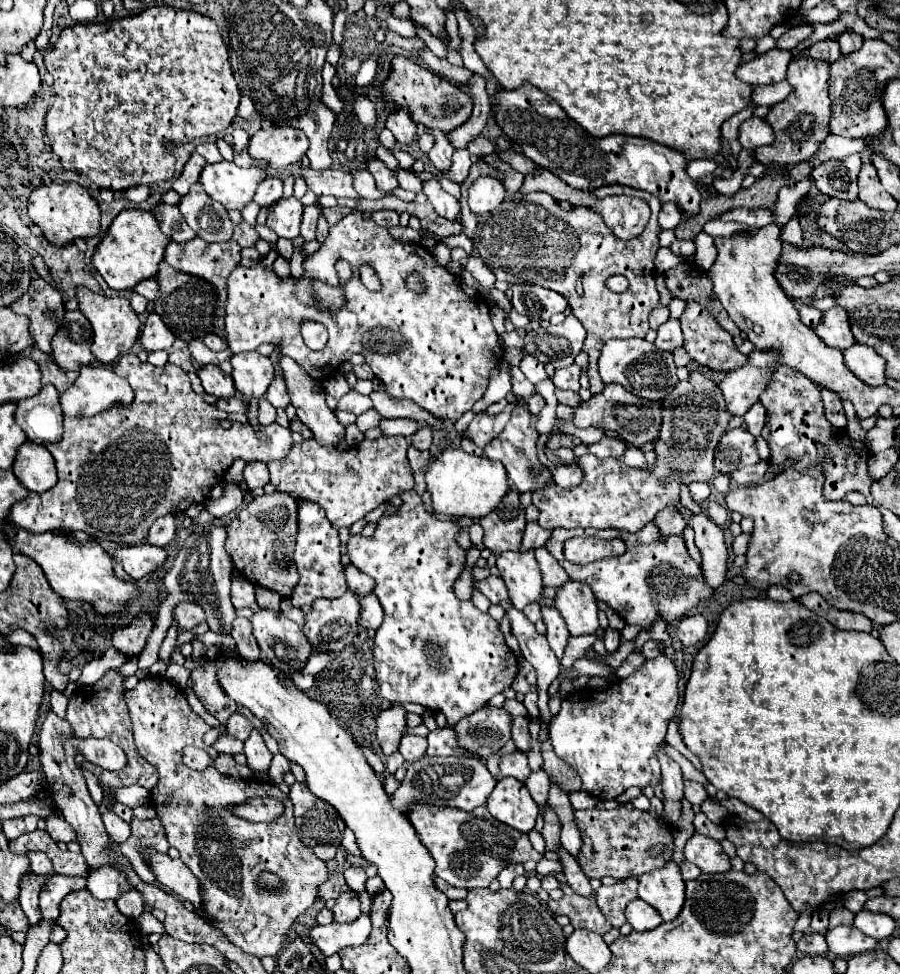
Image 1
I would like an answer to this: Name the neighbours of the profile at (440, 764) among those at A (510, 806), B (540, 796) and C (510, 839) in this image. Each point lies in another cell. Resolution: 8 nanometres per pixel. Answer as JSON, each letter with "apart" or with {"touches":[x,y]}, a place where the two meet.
{"A":{"touches":[491,792]},"B":"apart","C":{"touches":[443,806]}}

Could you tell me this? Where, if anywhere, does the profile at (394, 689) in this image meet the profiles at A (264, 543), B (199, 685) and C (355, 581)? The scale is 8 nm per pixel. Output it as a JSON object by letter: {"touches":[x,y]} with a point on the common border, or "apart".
{"A":"apart","B":"apart","C":{"touches":[365,573]}}

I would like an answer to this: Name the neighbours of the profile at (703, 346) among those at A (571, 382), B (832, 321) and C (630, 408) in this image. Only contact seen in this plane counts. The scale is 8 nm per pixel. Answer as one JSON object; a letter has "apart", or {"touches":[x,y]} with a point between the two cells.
{"A":"apart","B":"apart","C":"apart"}

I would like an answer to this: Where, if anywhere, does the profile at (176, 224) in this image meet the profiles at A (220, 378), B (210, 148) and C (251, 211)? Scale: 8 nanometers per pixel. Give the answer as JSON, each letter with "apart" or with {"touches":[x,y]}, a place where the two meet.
{"A":"apart","B":"apart","C":"apart"}

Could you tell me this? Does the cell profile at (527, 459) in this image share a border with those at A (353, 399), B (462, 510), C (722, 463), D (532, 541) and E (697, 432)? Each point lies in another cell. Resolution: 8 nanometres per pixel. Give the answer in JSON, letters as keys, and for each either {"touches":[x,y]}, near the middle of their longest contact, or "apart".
{"A":"apart","B":{"touches":[503,465]},"C":"apart","D":"apart","E":{"touches":[542,487]}}

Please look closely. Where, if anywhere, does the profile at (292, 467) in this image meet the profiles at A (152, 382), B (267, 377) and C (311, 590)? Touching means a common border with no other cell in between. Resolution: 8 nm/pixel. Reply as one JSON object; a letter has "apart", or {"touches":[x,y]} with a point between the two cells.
{"A":{"touches":[282,457]},"B":"apart","C":{"touches":[321,509]}}

